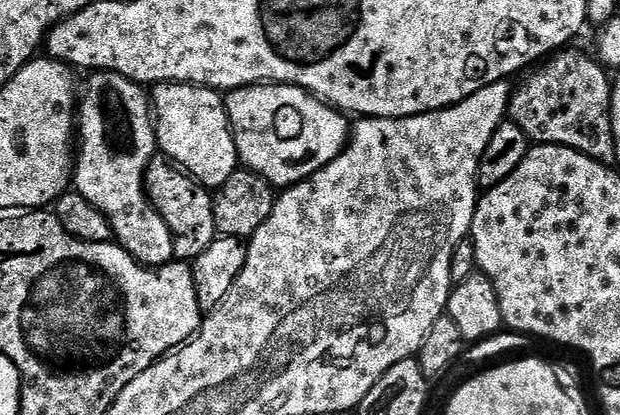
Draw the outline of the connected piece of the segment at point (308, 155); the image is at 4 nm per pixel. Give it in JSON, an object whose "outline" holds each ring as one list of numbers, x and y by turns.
{"outline":[[256,84,254,86,243,86,239,90,232,90,226,95,227,119,231,121,231,131,235,137,237,144,237,152,239,153,239,161,248,170,252,170,255,174,261,175,266,182,270,182,276,188,286,188,295,186,299,182,306,182,308,178,312,178,325,164,329,164,339,153,346,147,349,141,349,122,346,117,335,107,322,102,320,98,316,98,314,94,308,90,302,90,299,86,285,86,282,84]]}

